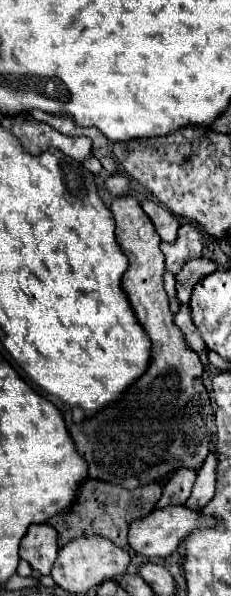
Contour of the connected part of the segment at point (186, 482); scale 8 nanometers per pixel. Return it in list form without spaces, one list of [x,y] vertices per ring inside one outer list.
[[[181,467],[171,475],[167,485],[163,487],[163,495],[157,501],[157,507],[167,507],[167,505],[181,505],[189,499],[191,489],[195,483],[195,473],[187,467]]]

